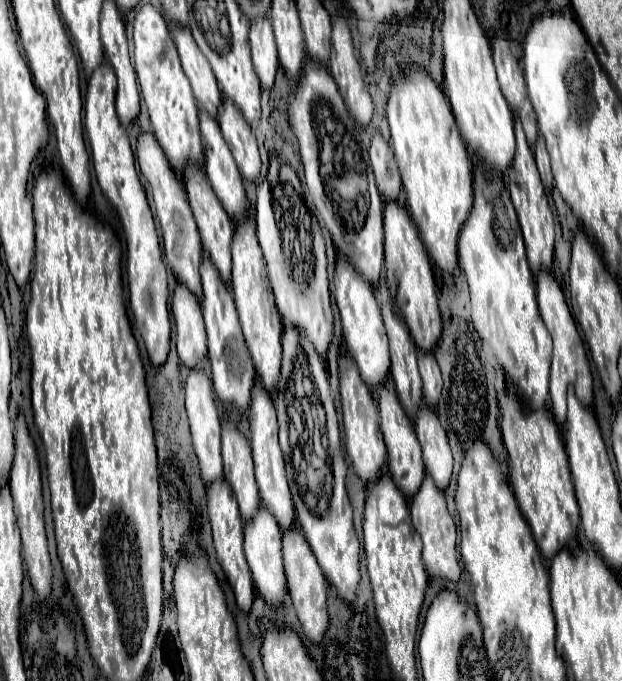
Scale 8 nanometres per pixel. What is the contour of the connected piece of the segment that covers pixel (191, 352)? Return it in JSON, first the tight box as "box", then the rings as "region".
{"box":[173,285,207,369],"region":[[[177,285],[175,289],[173,315],[177,333],[177,355],[187,369],[195,369],[207,359],[207,337],[199,301],[183,285]]]}

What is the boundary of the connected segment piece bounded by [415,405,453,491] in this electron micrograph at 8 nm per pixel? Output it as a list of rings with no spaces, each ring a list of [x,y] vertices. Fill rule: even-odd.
[[[427,405],[421,407],[419,417],[415,419],[415,433],[423,449],[425,471],[433,477],[435,485],[443,491],[451,479],[453,455],[445,429],[441,427],[437,415]]]

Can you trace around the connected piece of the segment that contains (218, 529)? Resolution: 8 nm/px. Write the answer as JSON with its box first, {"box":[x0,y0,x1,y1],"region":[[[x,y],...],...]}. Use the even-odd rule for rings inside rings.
{"box":[207,483,255,613],"region":[[[213,483],[207,487],[207,507],[209,507],[209,521],[211,521],[211,529],[213,529],[213,543],[215,543],[215,551],[217,551],[217,561],[223,569],[223,573],[227,575],[229,585],[233,587],[237,605],[243,613],[249,613],[253,599],[255,599],[255,589],[253,589],[253,579],[251,579],[251,571],[249,565],[245,561],[245,553],[243,553],[243,521],[237,509],[237,503],[231,495],[231,487],[227,487],[227,483]]]}

